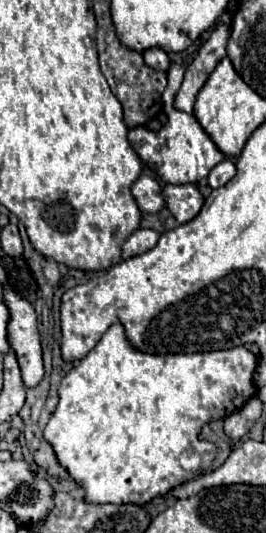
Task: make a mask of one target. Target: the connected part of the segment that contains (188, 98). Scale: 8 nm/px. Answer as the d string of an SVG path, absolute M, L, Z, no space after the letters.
M219 24L211 32L209 40L201 46L199 54L189 64L189 68L185 72L185 78L183 78L183 84L181 84L181 88L179 88L177 96L175 96L173 106L177 106L177 110L187 112L187 114L193 112L193 104L195 104L195 98L197 98L199 90L203 88L209 74L215 70L217 62L221 58L225 58L225 46L229 42L229 34L231 34L229 26Z

